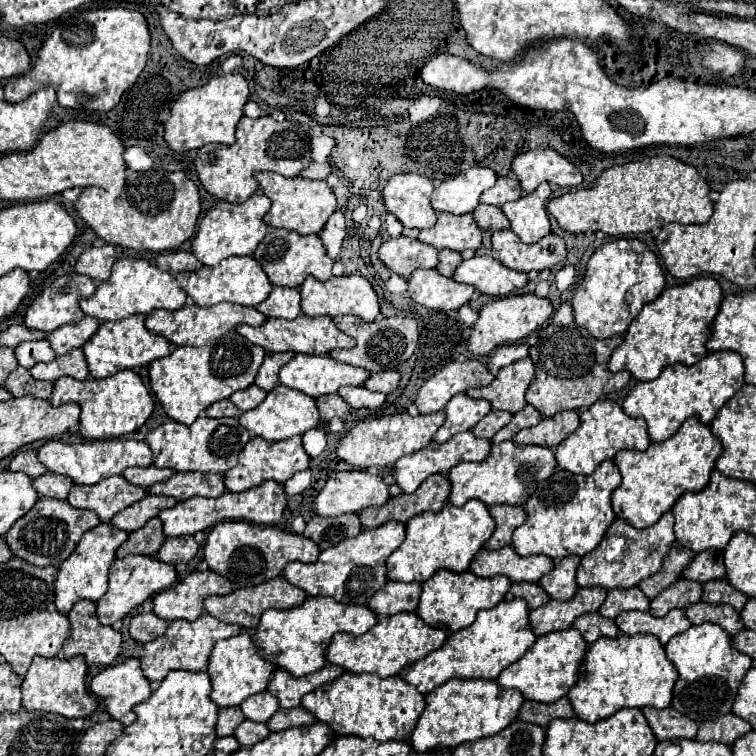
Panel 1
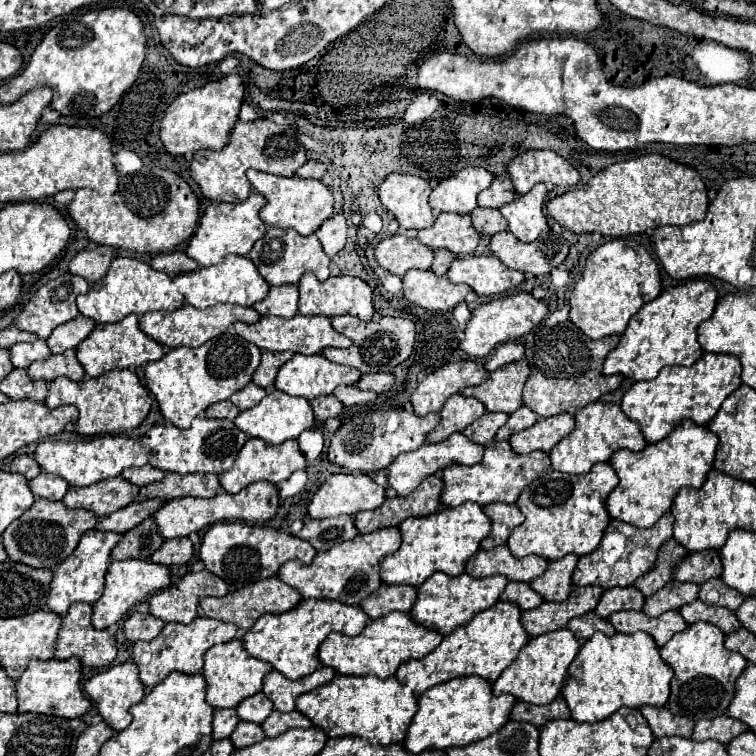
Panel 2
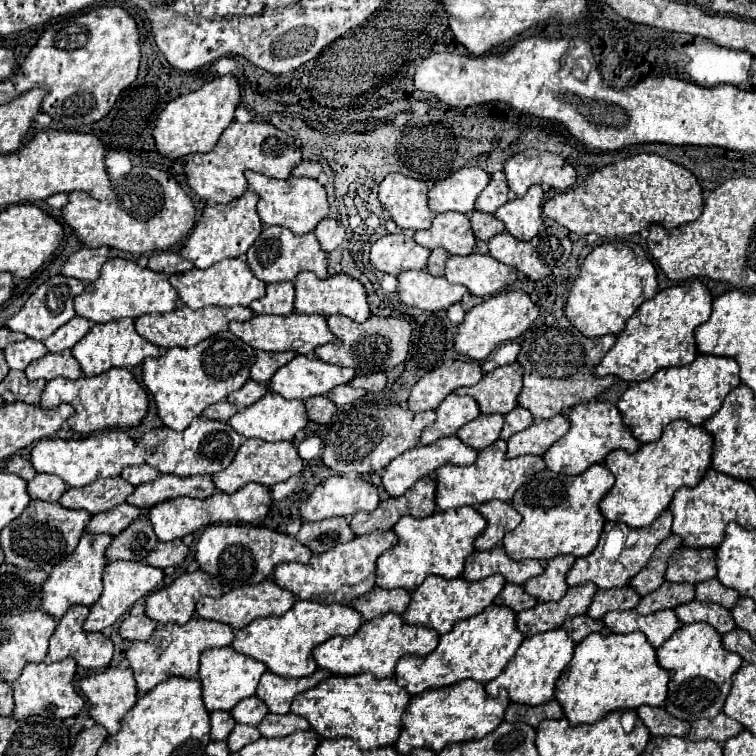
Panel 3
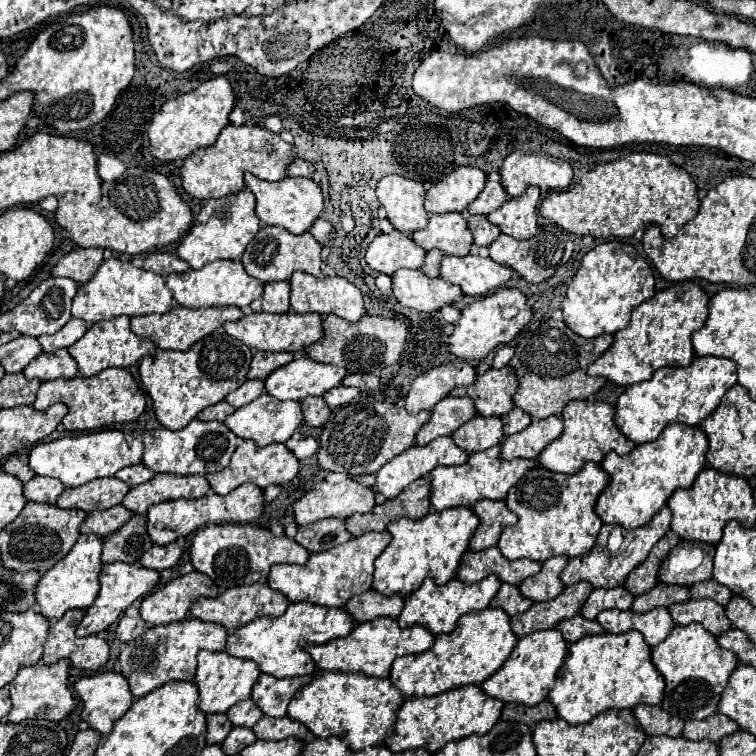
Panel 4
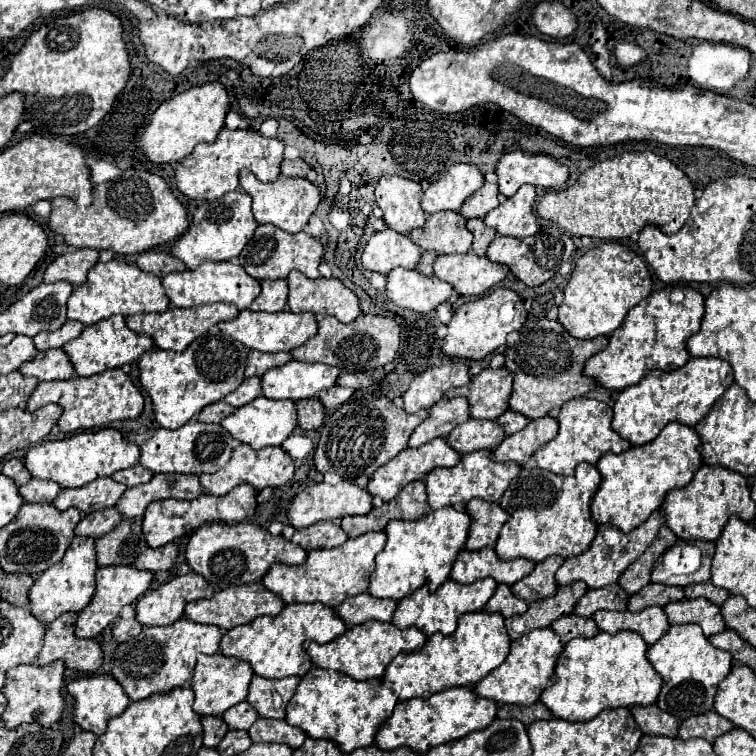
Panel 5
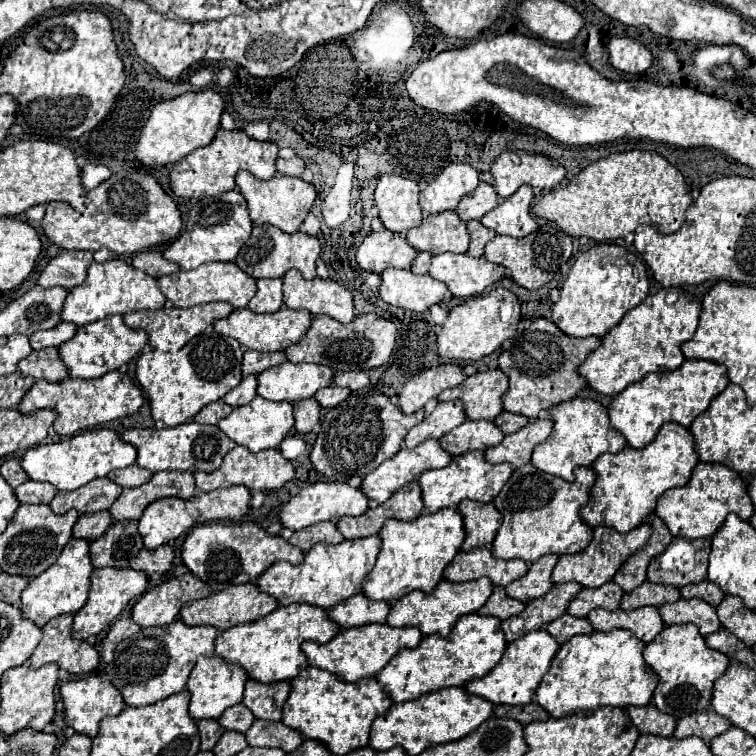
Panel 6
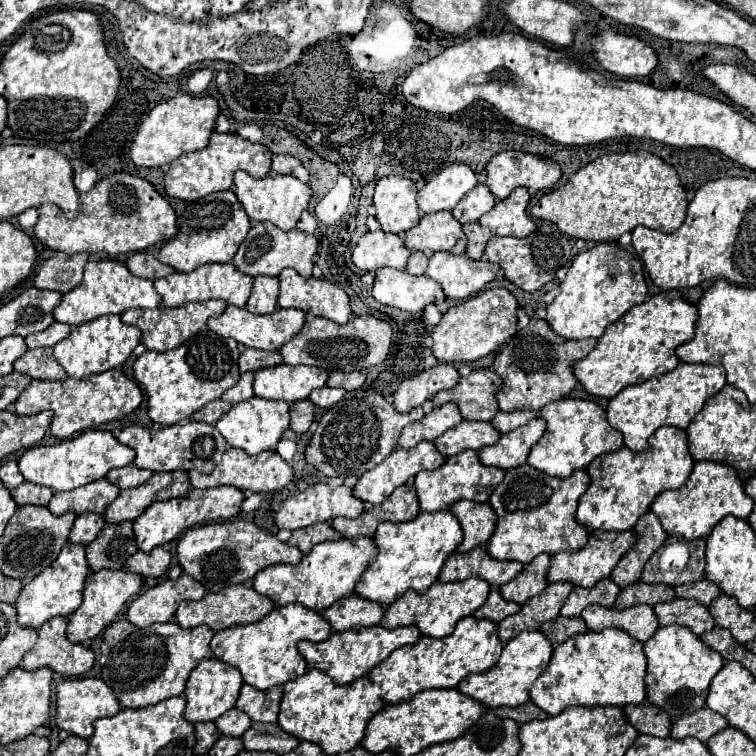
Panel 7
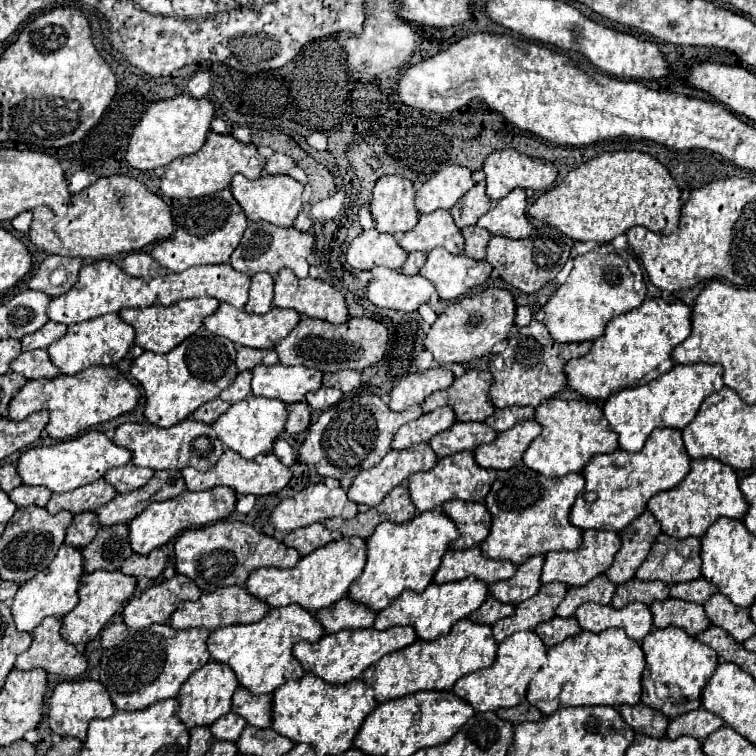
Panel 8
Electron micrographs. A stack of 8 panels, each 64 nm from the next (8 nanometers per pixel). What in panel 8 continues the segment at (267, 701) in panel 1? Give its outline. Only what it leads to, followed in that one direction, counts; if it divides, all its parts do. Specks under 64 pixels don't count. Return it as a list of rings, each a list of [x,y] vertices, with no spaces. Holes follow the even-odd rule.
[[[228,712],[228,716],[222,716],[220,720],[216,720],[210,730],[214,734],[214,738],[218,740],[230,740],[236,742],[240,738],[240,732],[244,730],[246,720],[242,716],[234,716],[234,712]]]

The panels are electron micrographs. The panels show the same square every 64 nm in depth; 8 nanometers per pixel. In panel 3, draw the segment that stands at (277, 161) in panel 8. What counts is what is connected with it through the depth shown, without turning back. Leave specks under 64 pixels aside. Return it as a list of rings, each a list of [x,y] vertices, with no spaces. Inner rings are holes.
[[[302,160],[302,164],[298,164],[292,170],[292,176],[304,176],[304,178],[318,178],[318,174],[322,172],[322,164],[320,162],[310,162],[310,160]]]

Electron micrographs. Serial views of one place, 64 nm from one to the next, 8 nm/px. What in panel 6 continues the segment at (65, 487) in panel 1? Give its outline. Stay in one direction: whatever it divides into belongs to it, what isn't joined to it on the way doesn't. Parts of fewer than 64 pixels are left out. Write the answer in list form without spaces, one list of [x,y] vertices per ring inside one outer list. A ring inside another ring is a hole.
[[[28,480],[20,484],[14,492],[22,504],[50,504],[50,500],[56,496],[58,490],[48,482]]]

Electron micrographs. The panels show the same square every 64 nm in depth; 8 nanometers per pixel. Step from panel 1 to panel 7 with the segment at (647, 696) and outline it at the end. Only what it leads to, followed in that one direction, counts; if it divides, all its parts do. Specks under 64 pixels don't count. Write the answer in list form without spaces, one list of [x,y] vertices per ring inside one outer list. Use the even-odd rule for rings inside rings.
[[[602,630],[576,634],[554,648],[550,664],[532,690],[530,700],[550,716],[558,716],[566,706],[624,706],[646,700],[646,658],[642,642],[624,630]]]

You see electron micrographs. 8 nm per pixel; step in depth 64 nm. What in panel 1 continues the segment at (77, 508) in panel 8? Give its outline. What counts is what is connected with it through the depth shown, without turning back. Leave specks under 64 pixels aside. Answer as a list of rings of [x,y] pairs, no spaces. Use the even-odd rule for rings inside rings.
[[[112,476],[94,486],[74,486],[66,500],[76,508],[96,512],[102,522],[110,522],[120,510],[142,500],[144,496],[144,488],[126,482],[124,476]]]

